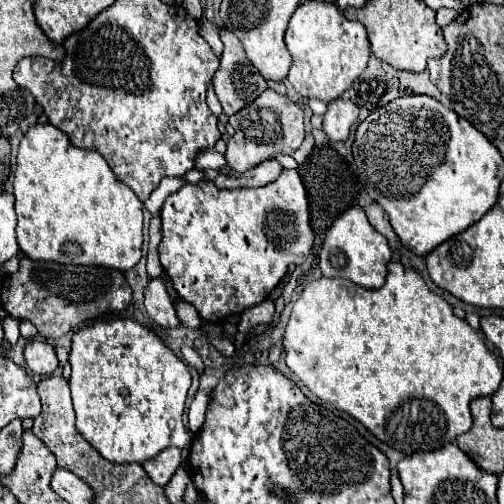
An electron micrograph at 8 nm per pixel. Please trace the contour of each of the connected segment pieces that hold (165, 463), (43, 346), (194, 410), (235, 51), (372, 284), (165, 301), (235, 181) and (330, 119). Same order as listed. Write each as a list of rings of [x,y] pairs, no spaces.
[[[170,446],[170,448],[162,450],[158,456],[154,456],[152,460],[146,460],[146,464],[142,464],[142,466],[154,484],[166,486],[168,480],[172,478],[182,464],[182,460],[184,460],[182,450]]]
[[[34,340],[24,350],[28,368],[34,374],[52,374],[58,368],[58,358],[54,352],[54,346],[42,340]]]
[[[196,392],[190,408],[188,408],[188,424],[190,424],[190,432],[196,434],[202,424],[204,424],[204,414],[206,414],[206,406],[208,406],[208,394],[206,392]]]
[[[220,30],[220,40],[224,42],[224,54],[220,58],[220,68],[212,78],[216,96],[224,108],[226,116],[236,114],[240,108],[250,104],[268,86],[262,74],[246,60],[242,44],[228,30]]]
[[[352,206],[342,212],[326,230],[318,256],[318,266],[324,276],[348,278],[362,288],[380,288],[386,282],[386,264],[390,262],[392,252],[388,250],[388,240],[372,228],[364,216],[364,210],[360,206]]]
[[[160,278],[150,280],[150,284],[144,290],[144,306],[148,316],[160,324],[162,328],[176,328],[180,326],[180,320],[174,310],[174,300],[166,292],[166,286]]]
[[[272,158],[272,160],[264,160],[260,164],[256,164],[254,168],[250,168],[248,172],[242,174],[224,174],[220,172],[218,178],[214,180],[214,184],[218,188],[254,188],[254,186],[266,186],[272,180],[276,180],[280,176],[282,166]]]
[[[336,98],[328,102],[328,110],[322,118],[322,130],[326,132],[328,140],[344,142],[350,134],[352,122],[358,118],[358,108],[354,102],[346,98]]]

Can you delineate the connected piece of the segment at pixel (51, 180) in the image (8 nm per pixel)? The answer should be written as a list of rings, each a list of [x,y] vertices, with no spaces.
[[[34,124],[24,134],[14,174],[15,212],[18,216],[16,236],[20,250],[32,260],[52,260],[60,264],[110,266],[116,270],[130,270],[140,260],[142,248],[142,202],[122,184],[106,160],[94,150],[80,150],[68,142],[66,132],[52,124]]]

